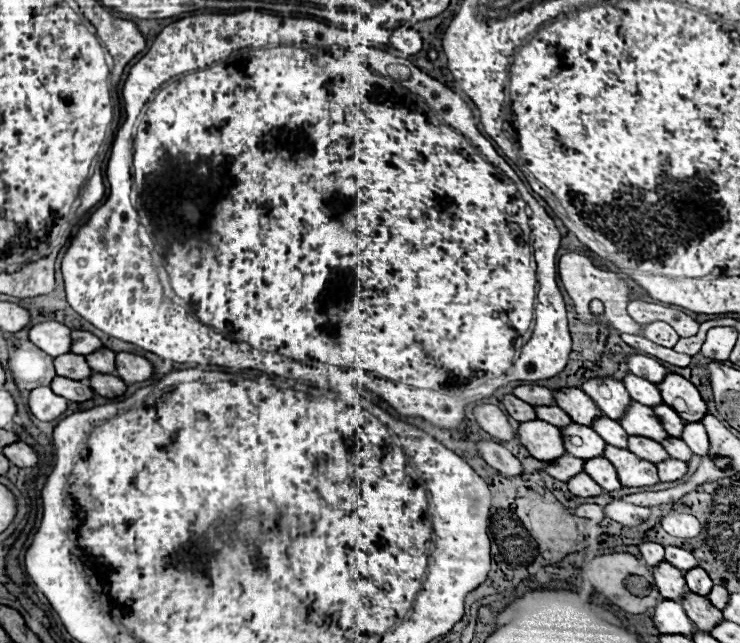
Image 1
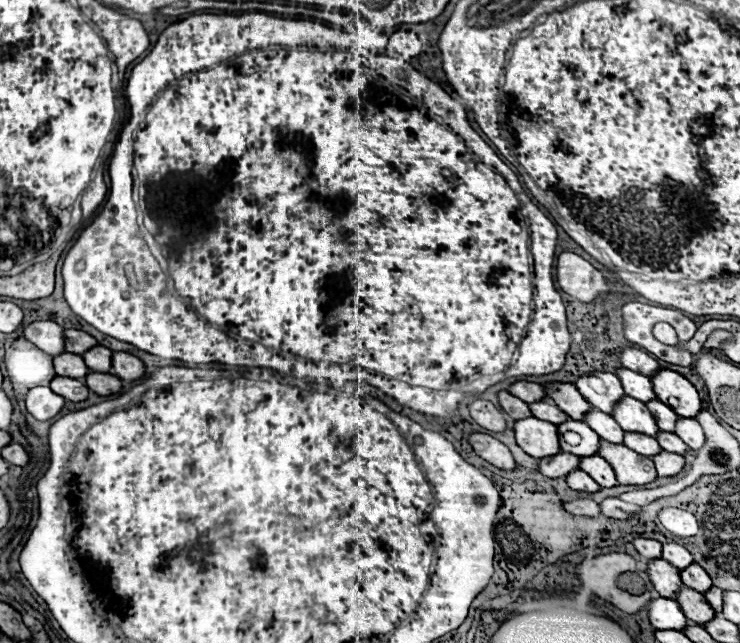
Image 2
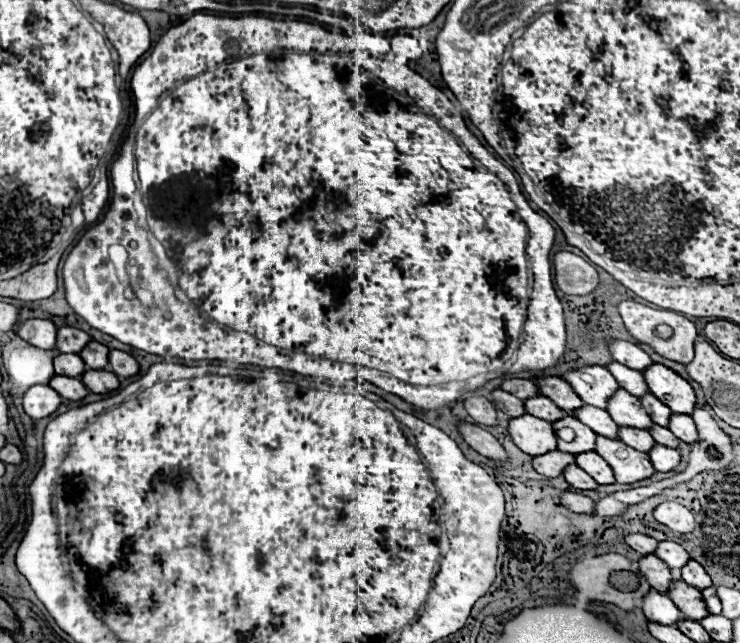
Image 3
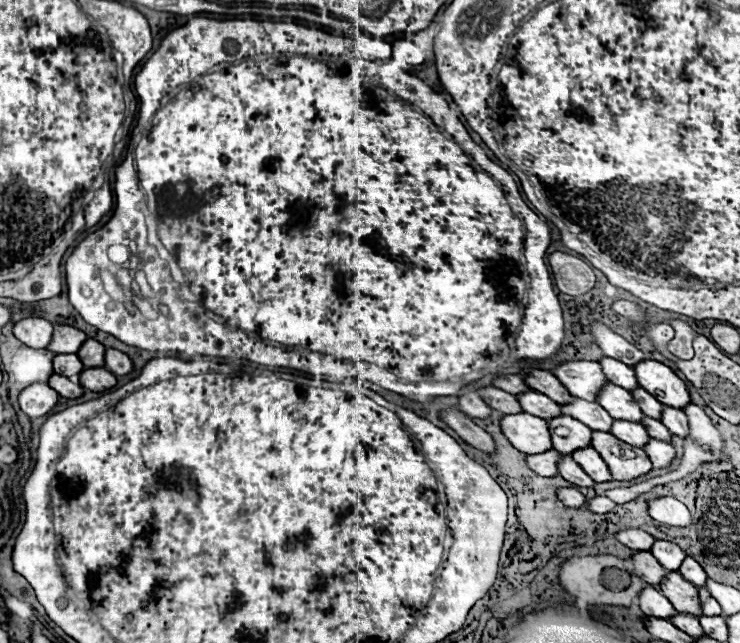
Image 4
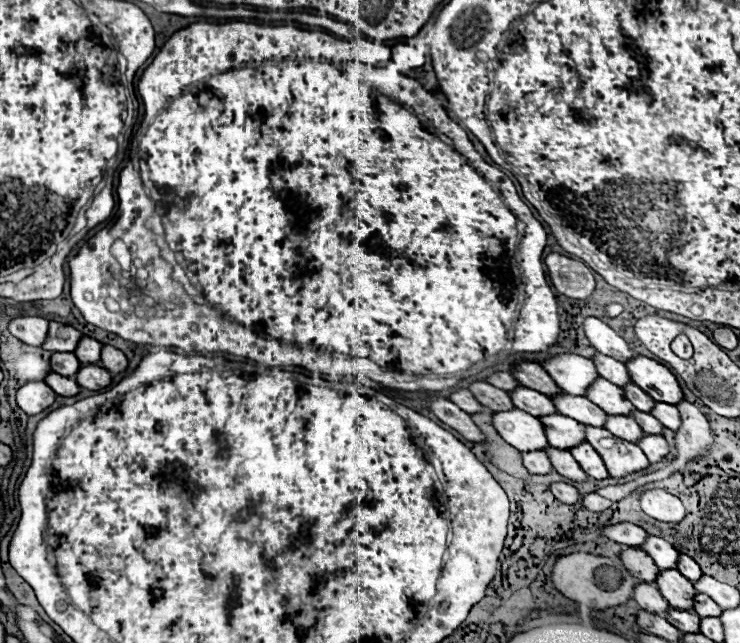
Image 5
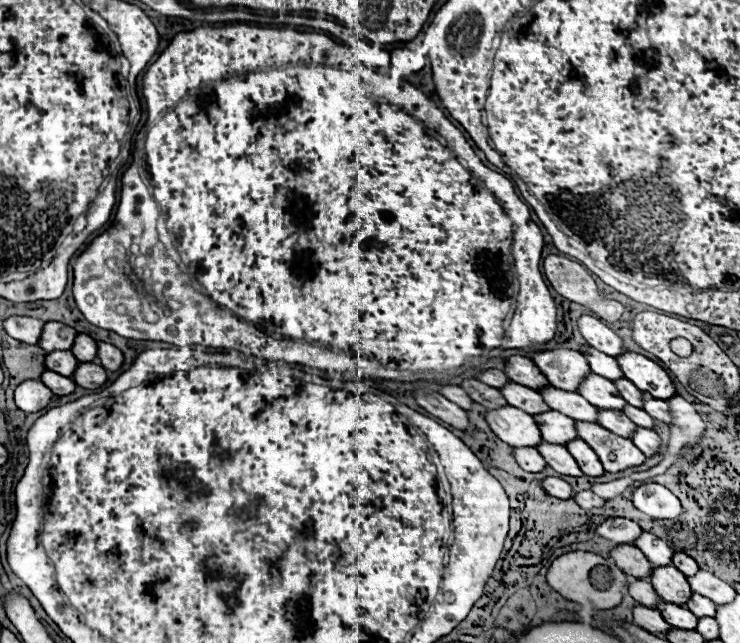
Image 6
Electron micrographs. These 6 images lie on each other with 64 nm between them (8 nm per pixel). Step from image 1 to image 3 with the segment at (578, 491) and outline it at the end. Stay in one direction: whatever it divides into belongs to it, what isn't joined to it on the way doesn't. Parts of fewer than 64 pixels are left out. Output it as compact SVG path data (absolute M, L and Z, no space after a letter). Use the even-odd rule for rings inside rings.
M568 466L568 470L564 470L564 478L576 490L596 490L598 488L594 478L584 474L584 470L580 470L578 466Z

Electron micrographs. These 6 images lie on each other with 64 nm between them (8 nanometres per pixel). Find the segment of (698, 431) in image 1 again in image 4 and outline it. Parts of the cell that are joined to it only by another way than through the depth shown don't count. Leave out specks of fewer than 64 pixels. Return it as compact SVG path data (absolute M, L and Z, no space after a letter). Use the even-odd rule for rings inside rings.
M664 406L662 422L664 422L664 426L668 426L668 430L672 430L672 434L676 434L680 438L686 438L690 434L688 418L686 418L686 414L682 410L672 410L672 408Z

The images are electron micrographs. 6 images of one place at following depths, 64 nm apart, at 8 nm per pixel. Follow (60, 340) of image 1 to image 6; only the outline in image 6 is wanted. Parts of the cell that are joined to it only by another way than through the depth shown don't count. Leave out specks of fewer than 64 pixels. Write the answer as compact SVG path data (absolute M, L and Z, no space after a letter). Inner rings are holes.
M10 316L4 320L4 330L24 342L24 344L38 344L40 336L42 336L42 328L44 328L44 322L36 320L36 318L24 318L24 316Z

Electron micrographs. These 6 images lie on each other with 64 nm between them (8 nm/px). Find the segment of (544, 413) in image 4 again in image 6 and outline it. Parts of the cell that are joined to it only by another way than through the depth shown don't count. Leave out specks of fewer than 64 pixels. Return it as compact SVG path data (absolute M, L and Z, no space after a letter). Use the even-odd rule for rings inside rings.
M510 382L504 390L502 390L504 398L508 400L510 406L516 406L532 416L536 414L544 414L544 410L548 410L550 406L544 402L542 394L532 390L532 388L526 388L526 386L520 386L520 384L514 384Z

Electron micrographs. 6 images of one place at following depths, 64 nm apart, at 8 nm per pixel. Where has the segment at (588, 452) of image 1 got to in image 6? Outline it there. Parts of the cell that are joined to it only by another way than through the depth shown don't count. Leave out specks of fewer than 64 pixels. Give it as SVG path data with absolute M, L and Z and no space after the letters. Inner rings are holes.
M550 410L550 412L544 412L544 414L536 414L534 416L540 430L542 430L542 438L550 444L560 444L560 446L566 446L566 442L572 442L578 438L578 432L576 432L576 424L572 418L556 412L556 410Z

